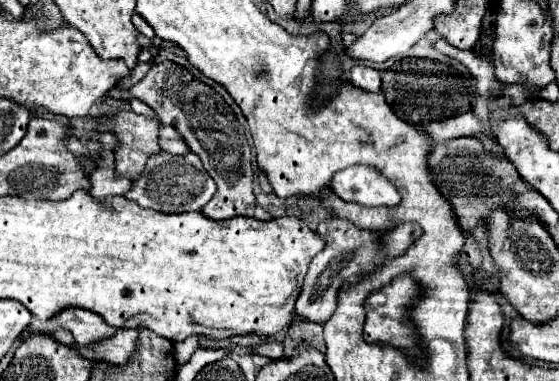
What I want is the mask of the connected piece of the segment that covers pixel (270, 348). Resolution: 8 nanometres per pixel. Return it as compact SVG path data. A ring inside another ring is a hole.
M265 342L261 346L257 346L257 352L271 358L271 360L281 360L285 358L285 352L283 352L283 344L281 342Z

